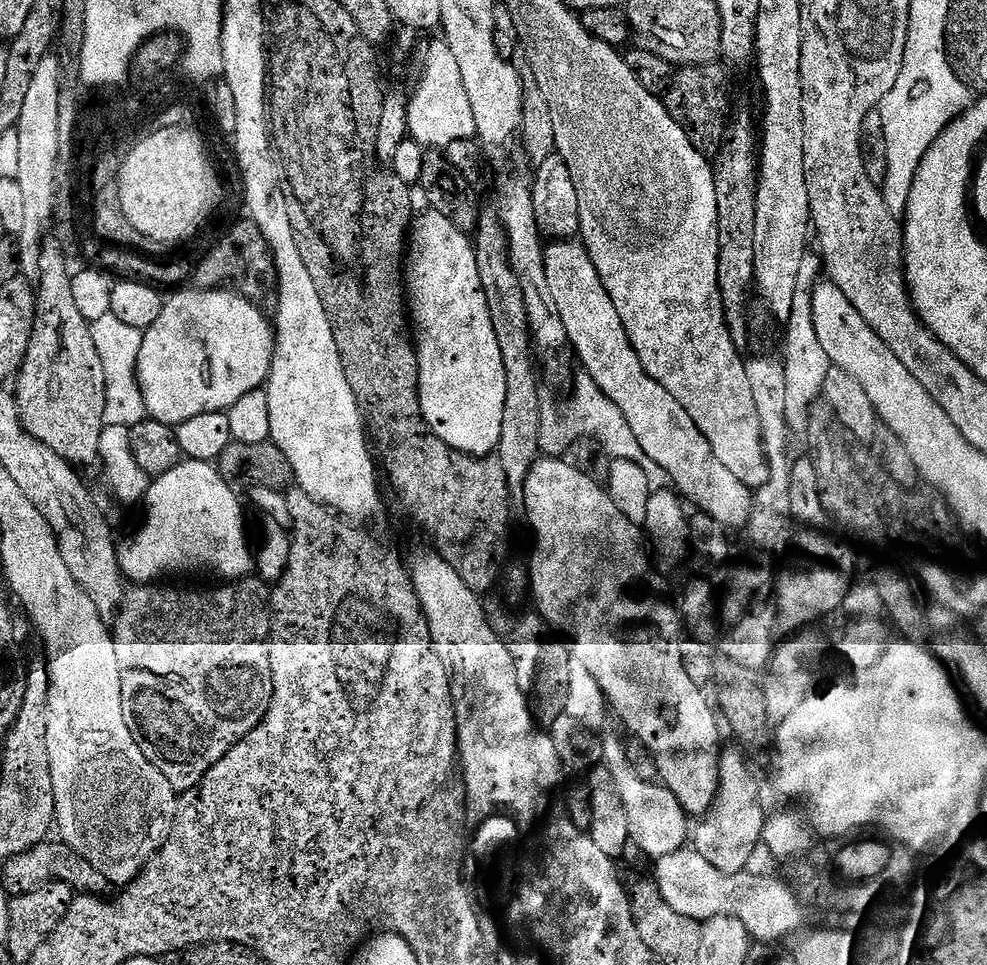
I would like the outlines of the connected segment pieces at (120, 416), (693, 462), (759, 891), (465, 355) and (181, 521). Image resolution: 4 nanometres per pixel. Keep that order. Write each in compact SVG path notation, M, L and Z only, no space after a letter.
M112 313L103 315L91 325L91 337L94 338L94 346L98 350L106 379L106 408L103 410L103 422L105 427L126 426L131 430L148 416L144 396L136 380L137 356L144 341L143 331L127 326L126 322L119 321Z
M560 238L549 243L544 250L544 273L552 305L562 318L562 326L566 326L571 351L576 351L576 356L584 367L581 369L590 378L594 378L602 394L606 394L606 398L610 398L610 402L614 402L618 410L622 410L626 423L630 426L630 434L638 438L638 446L642 446L646 458L654 458L671 487L689 505L697 504L700 507L697 509L709 516L721 529L743 529L752 512L753 489L738 482L738 478L734 478L734 474L730 474L730 470L726 470L726 466L718 462L714 450L710 450L710 442L706 442L702 430L694 426L694 418L686 414L682 402L678 402L678 398L674 398L674 394L666 390L666 386L654 382L654 378L644 372L642 362L638 362L638 354L634 354L634 346L626 334L626 326L622 318L618 318L618 310L614 310L614 302L610 302L610 294L606 294L606 286L602 286L602 278L598 278L598 270L594 270L594 262L590 262L590 254L584 249L583 243L576 238Z
M685 846L679 848L674 854L666 854L655 861L656 877L654 883L666 898L666 903L673 910L678 910L691 920L705 921L713 920L719 916L737 916L746 926L746 930L752 935L753 941L764 944L776 944L779 940L784 940L787 936L792 936L800 927L806 924L806 919L797 911L797 901L794 894L790 894L787 884L783 879L775 880L772 876L759 876L753 870L745 870L738 874L722 874L722 870L710 866L702 854L698 854L695 847Z
M431 210L412 221L404 265L406 311L418 358L422 418L446 446L471 456L491 456L502 438L506 370L486 310L476 249L469 233Z
M187 458L181 459L180 463L174 466L174 470L170 470L166 474L155 477L148 485L148 494L142 501L142 509L144 508L144 521L140 524L140 529L129 538L128 541L119 545L119 564L120 571L123 572L125 581L131 582L136 586L148 586L156 580L159 576L168 576L171 572L196 572L201 568L204 572L217 572L218 575L224 576L225 581L235 582L241 578L247 577L254 568L254 552L250 547L250 540L248 544L248 536L244 533L244 512L240 509L240 500L236 497L237 489L226 483L220 477L219 467L215 463L206 460L189 460Z

